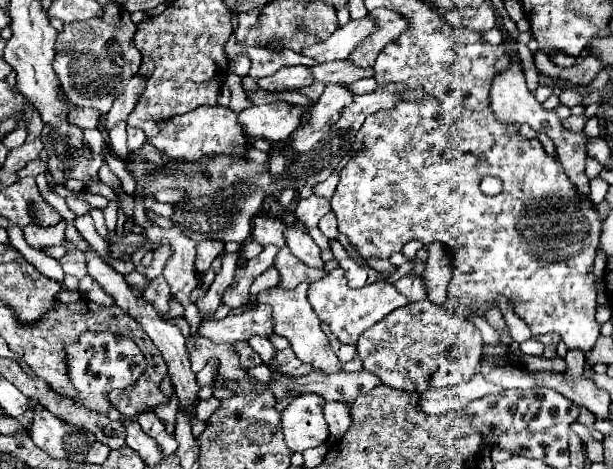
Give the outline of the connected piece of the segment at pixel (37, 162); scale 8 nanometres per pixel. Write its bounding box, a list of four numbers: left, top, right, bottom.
[18,159,46,177]

